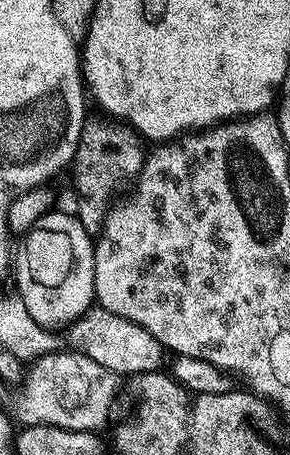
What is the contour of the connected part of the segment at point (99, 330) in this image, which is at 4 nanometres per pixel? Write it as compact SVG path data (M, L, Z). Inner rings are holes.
M94 305L86 314L74 320L67 328L67 334L68 349L74 354L87 356L87 360L95 360L95 364L103 364L103 368L115 375L151 374L162 369L163 347L159 340L155 340L147 328L131 320L123 320L123 316L115 316L115 312L107 312L102 306Z

